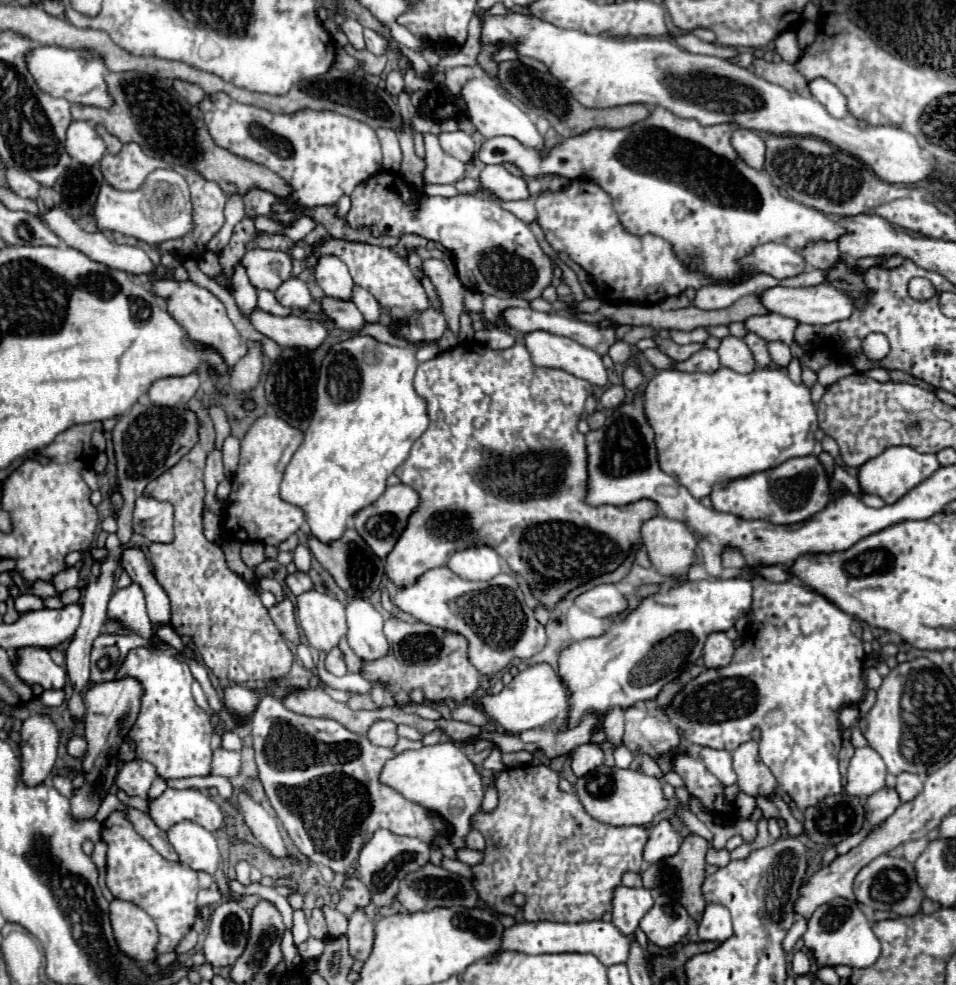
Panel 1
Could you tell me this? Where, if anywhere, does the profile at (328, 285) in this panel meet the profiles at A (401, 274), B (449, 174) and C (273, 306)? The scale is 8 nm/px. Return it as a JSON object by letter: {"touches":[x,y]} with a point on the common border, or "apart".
{"A":{"touches":[341,261]},"B":"apart","C":"apart"}

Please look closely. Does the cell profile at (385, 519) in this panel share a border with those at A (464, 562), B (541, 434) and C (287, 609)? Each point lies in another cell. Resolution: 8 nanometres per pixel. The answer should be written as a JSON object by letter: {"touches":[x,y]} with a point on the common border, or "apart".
{"A":"apart","B":{"touches":[408,517]},"C":"apart"}

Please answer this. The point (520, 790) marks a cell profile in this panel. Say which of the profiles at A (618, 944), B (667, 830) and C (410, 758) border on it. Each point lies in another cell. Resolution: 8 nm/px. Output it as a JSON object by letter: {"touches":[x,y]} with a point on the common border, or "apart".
{"A":{"touches":[562,922]},"B":{"touches":[645,844]},"C":{"touches":[472,817]}}

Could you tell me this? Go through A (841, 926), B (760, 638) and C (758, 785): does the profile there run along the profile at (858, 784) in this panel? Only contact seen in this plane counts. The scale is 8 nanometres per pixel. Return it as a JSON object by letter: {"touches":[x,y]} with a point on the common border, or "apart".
{"A":"apart","B":{"touches":[843,782]},"C":"apart"}

